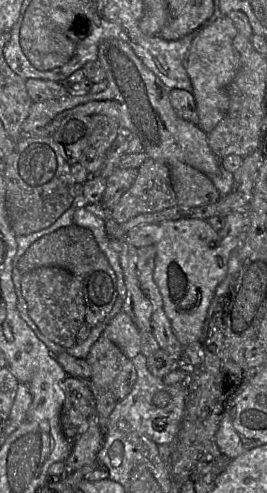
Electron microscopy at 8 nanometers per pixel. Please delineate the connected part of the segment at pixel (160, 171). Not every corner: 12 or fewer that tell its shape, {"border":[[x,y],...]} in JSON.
{"border":[[148,158],[111,210],[125,223],[176,205],[170,166]]}

